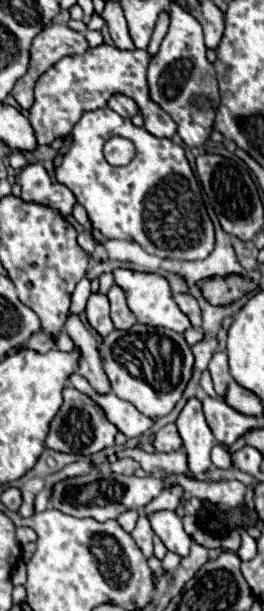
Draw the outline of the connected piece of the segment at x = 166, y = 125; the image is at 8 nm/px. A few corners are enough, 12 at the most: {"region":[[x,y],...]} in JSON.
{"region":[[107,44],[61,58],[35,84],[37,142],[65,138],[117,92],[147,132],[177,124],[149,96],[147,50]]}

